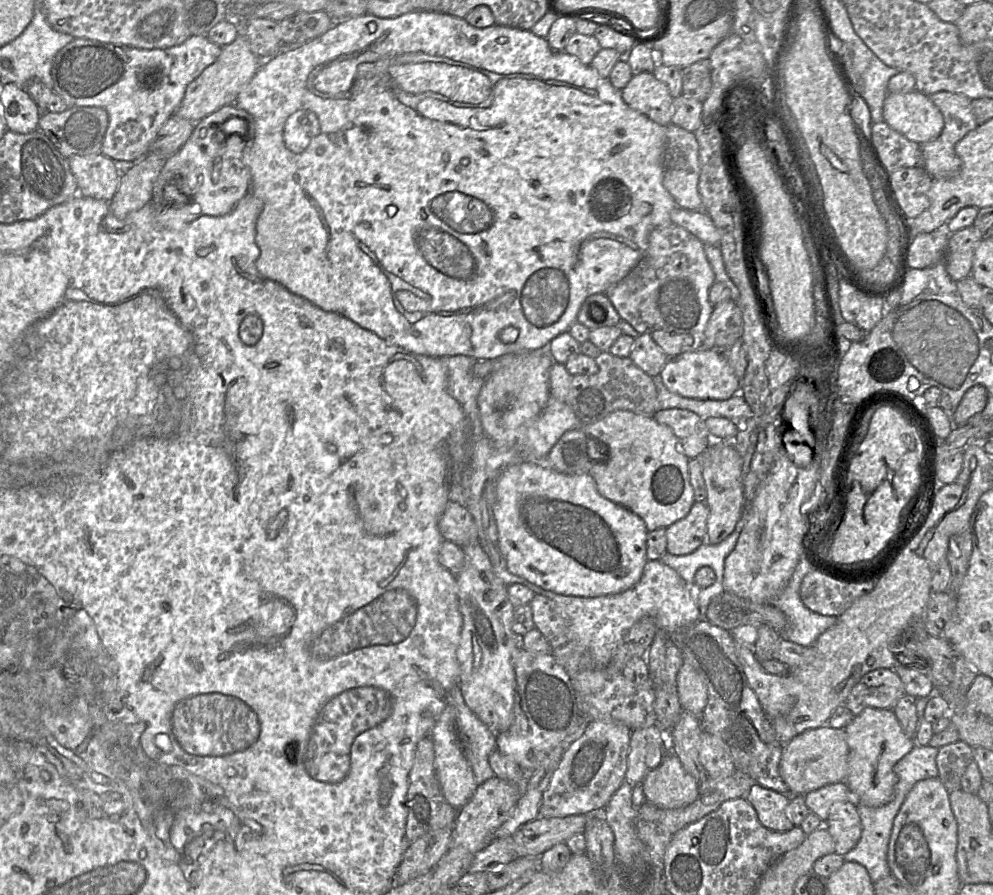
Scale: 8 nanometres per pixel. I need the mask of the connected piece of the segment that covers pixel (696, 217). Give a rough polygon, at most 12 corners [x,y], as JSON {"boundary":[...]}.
{"boundary":[[676,206],[672,223],[719,245],[721,231],[704,210]]}

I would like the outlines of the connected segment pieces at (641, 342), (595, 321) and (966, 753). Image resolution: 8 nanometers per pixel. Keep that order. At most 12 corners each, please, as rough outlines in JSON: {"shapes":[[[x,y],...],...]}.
{"shapes":[[[649,334],[634,339],[629,358],[650,377],[669,359]],[[604,293],[588,296],[576,321],[590,330],[621,320]],[[963,741],[939,748],[938,778],[948,793],[961,789],[974,760]]]}

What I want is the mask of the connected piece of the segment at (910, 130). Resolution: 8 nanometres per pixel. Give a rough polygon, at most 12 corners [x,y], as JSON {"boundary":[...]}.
{"boundary":[[917,90],[888,93],[885,123],[920,145],[944,127]]}

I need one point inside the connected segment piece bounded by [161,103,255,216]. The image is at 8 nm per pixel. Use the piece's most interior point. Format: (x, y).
(217, 171)

